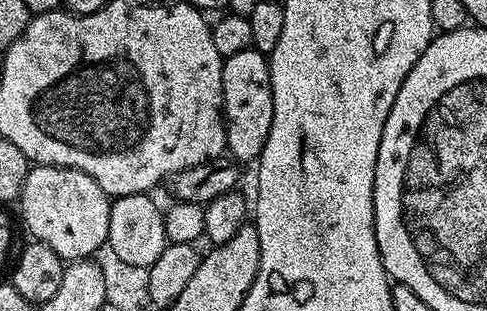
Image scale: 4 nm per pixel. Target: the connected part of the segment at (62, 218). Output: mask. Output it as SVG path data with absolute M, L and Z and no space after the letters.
M34 165L26 175L24 189L20 196L22 203L22 219L37 242L56 249L56 253L64 261L77 261L97 256L97 251L107 246L108 225L110 217L111 196L100 189L100 185L88 173L80 173L67 167L52 165Z

